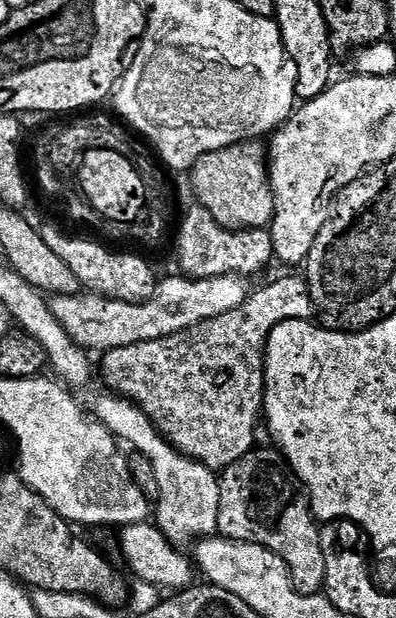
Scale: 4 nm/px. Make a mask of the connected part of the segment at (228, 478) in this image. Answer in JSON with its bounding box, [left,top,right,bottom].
[218,448,326,595]

